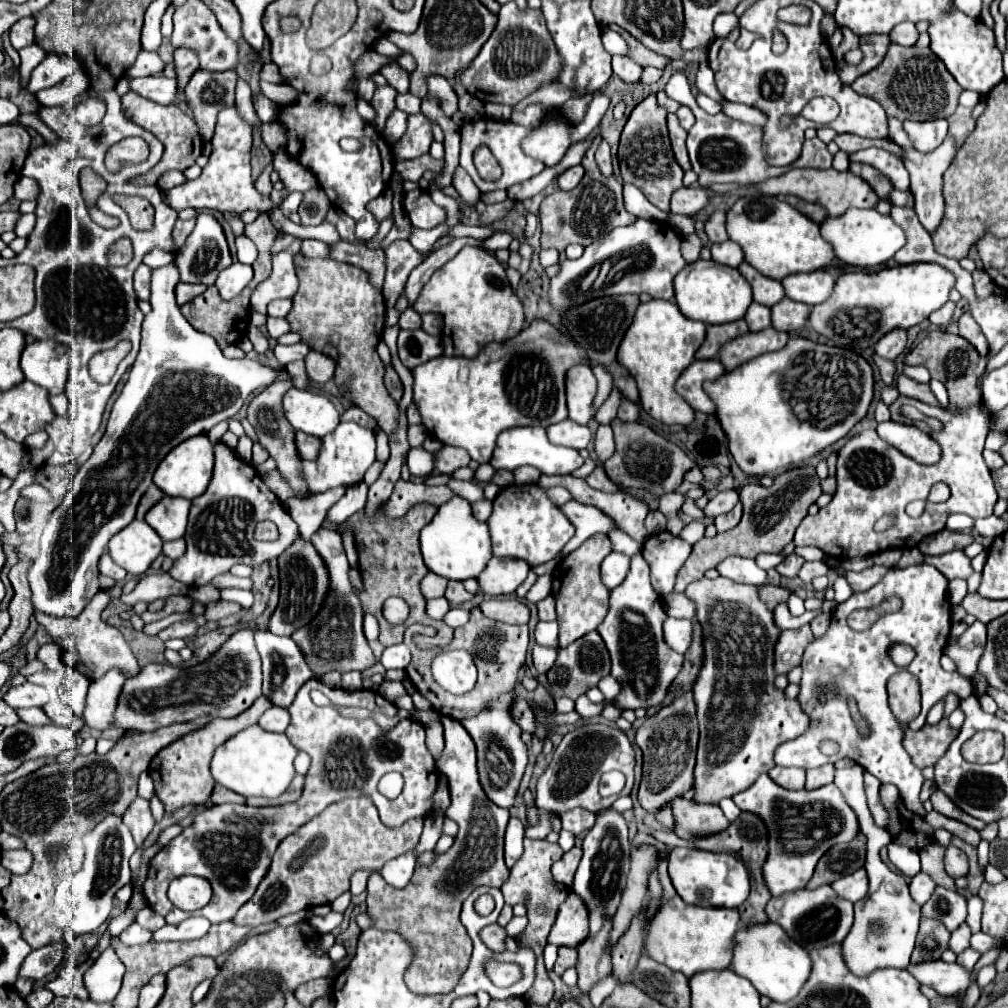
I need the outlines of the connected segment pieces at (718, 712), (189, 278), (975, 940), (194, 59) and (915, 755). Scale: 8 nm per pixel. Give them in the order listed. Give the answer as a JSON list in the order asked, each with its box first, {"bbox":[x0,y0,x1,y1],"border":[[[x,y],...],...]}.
[{"bbox":[685,577,811,803],"border":[[[703,577],[691,583],[685,589],[685,595],[695,599],[697,603],[697,619],[703,625],[705,637],[705,661],[693,687],[701,729],[693,799],[705,803],[719,803],[723,797],[733,797],[735,793],[747,789],[747,785],[755,783],[761,773],[767,773],[775,765],[775,749],[783,741],[803,735],[811,725],[811,717],[803,711],[797,699],[789,699],[783,689],[775,687],[775,645],[781,629],[775,625],[773,611],[759,597],[759,587],[741,585],[725,577],[717,577],[713,581]]]},{"bbox":[175,213,231,287],"border":[[[199,213],[193,233],[187,237],[185,245],[175,253],[175,265],[179,269],[179,281],[183,281],[183,283],[201,283],[205,287],[211,287],[215,283],[217,275],[225,267],[231,265],[231,255],[229,255],[229,249],[227,249],[223,229],[221,229],[221,225],[217,223],[217,219],[213,215]]]},{"bbox":[971,931,1003,953],"border":[[[979,931],[979,933],[975,933],[971,937],[971,945],[977,947],[977,951],[981,951],[981,953],[985,953],[989,949],[1001,949],[1003,947],[1003,943],[999,939],[995,939],[995,937],[991,937],[991,935],[983,933],[983,931]]]},{"bbox":[175,47,199,91],"border":[[[181,47],[181,49],[175,49],[175,65],[177,65],[179,91],[183,91],[187,81],[191,79],[191,75],[199,69],[199,57],[195,51]]]},{"bbox":[903,719,959,769],"border":[[[941,719],[937,725],[925,725],[917,733],[907,731],[903,743],[913,763],[923,769],[937,763],[945,755],[957,733],[959,729],[953,729],[947,719]]]}]

